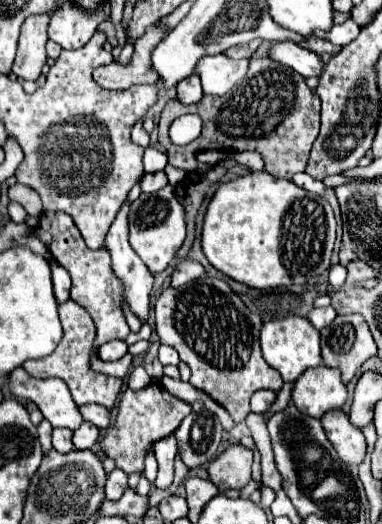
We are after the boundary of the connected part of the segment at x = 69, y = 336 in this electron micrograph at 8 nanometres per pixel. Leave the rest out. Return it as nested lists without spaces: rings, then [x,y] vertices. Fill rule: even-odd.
[[[67,301],[67,303],[59,305],[59,321],[63,325],[63,339],[57,345],[57,349],[47,357],[27,361],[23,365],[23,369],[31,377],[37,377],[37,379],[49,379],[49,377],[63,379],[69,385],[69,391],[77,405],[99,403],[99,405],[105,405],[107,409],[111,409],[117,401],[123,381],[117,377],[95,373],[89,367],[89,355],[91,355],[91,347],[93,347],[93,339],[95,339],[95,325],[93,325],[91,315],[81,305],[75,305],[75,301]]]

